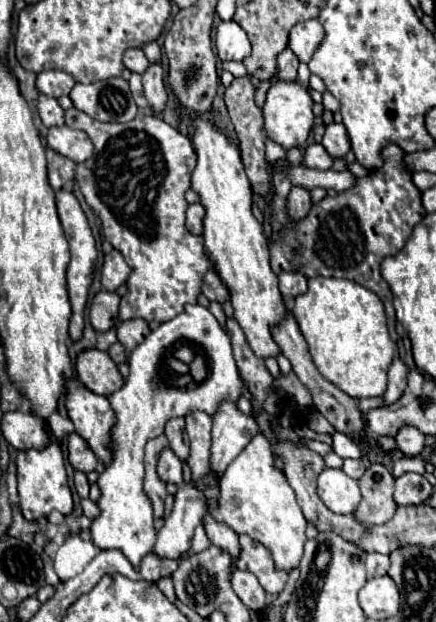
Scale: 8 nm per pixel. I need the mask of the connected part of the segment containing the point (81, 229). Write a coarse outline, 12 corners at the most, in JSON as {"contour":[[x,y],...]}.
{"contour":[[57,191],[71,263],[69,335],[83,335],[97,247],[77,197]]}

